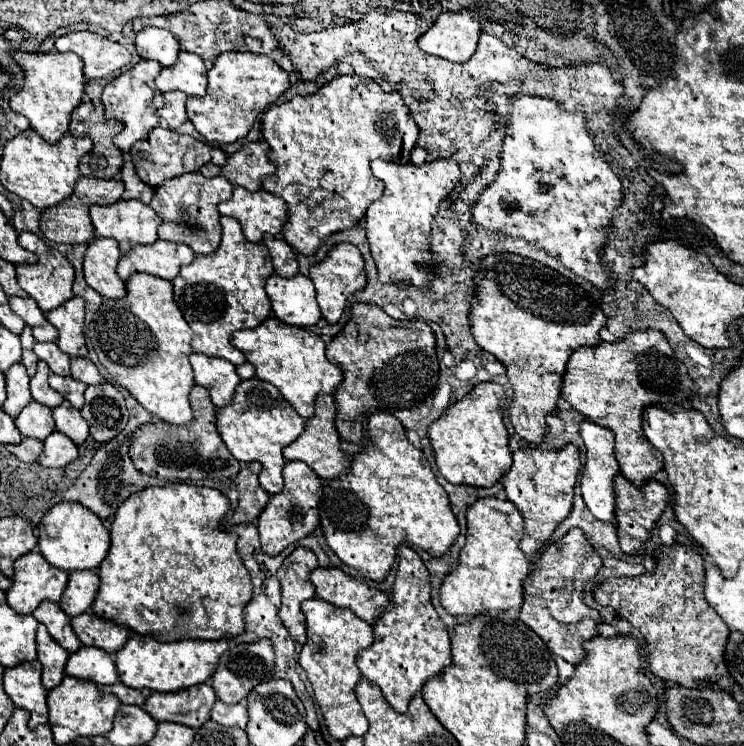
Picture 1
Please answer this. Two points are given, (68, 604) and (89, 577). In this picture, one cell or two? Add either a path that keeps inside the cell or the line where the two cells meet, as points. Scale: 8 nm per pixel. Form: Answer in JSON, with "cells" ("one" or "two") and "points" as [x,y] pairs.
{"cells":"one","points":[[77,597]]}

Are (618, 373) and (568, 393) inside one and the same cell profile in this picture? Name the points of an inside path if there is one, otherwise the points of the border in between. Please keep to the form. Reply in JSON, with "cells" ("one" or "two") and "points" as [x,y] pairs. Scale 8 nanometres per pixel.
{"cells":"one","points":[[591,377]]}

